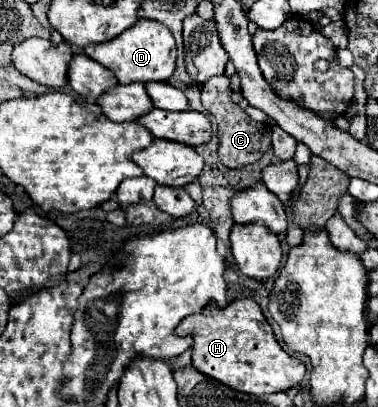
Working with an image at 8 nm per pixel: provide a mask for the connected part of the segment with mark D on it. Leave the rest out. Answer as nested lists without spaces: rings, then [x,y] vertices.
[[[138,20],[128,32],[122,32],[116,40],[108,40],[108,44],[94,44],[88,46],[86,56],[96,60],[98,64],[114,70],[114,76],[120,84],[132,82],[166,82],[176,70],[176,44],[172,32],[156,22],[156,20]]]

